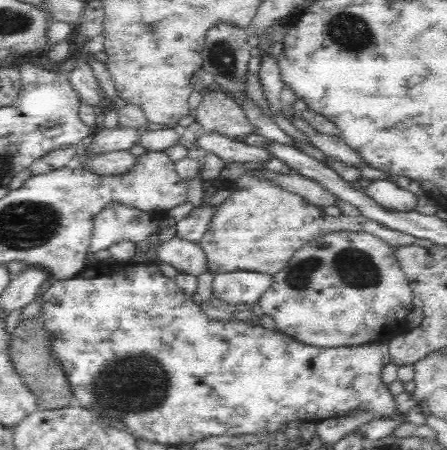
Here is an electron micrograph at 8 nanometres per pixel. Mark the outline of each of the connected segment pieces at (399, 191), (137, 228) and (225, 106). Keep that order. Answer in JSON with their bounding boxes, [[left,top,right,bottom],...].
[[364,179,416,211],[90,202,158,252],[195,87,254,142]]

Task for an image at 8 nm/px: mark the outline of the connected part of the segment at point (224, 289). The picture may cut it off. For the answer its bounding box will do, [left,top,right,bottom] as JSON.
[213,269,272,305]

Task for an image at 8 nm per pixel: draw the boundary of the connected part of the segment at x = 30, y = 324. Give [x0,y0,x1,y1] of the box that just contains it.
[9,315,73,410]

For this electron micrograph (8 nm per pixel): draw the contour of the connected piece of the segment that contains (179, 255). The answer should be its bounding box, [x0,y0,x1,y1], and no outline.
[155,234,209,277]

